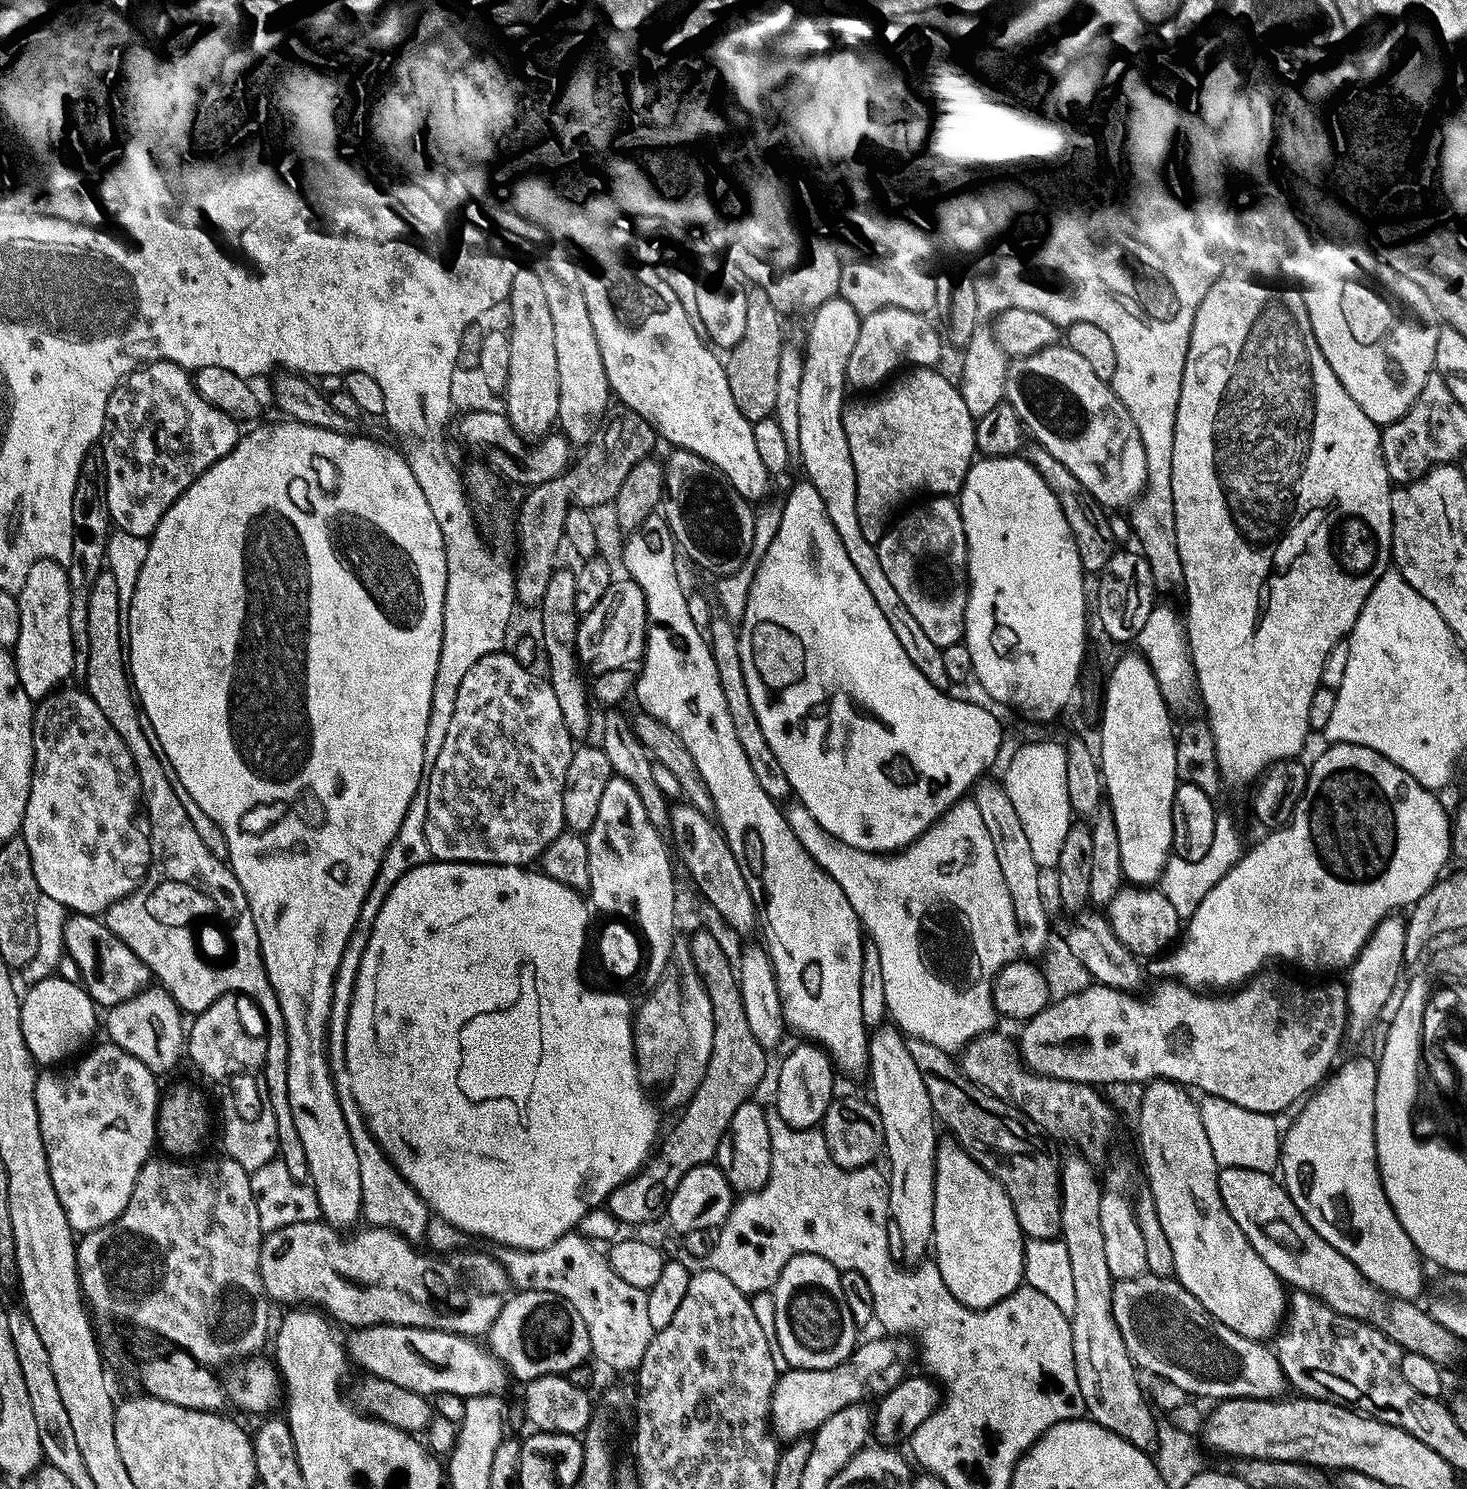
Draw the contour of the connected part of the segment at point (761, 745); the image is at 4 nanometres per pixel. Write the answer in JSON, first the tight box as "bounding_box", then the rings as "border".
{"bounding_box":[710,618,793,802],"border":[[[727,618],[713,619],[710,627],[710,643],[714,662],[718,662],[718,678],[722,678],[722,694],[726,694],[726,710],[730,710],[730,718],[734,718],[734,730],[738,733],[738,742],[746,753],[746,758],[750,761],[750,766],[754,769],[754,775],[757,776],[762,790],[766,790],[766,794],[770,794],[772,800],[784,802],[787,796],[793,795],[793,790],[774,750],[770,750],[770,742],[766,742],[762,722],[758,722],[758,714],[754,714],[754,706],[750,703],[746,673],[742,670],[740,634],[737,625]]]}

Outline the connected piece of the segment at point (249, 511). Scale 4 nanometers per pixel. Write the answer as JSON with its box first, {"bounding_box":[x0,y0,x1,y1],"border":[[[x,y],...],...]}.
{"bounding_box":[126,422,448,1230],"border":[[[286,422],[288,424],[272,424],[269,428],[260,428],[243,437],[240,445],[232,451],[222,462],[215,464],[202,478],[196,480],[190,490],[186,490],[183,498],[164,515],[158,530],[150,538],[146,566],[142,566],[142,574],[138,578],[138,590],[134,590],[134,606],[127,613],[130,618],[130,634],[126,637],[126,659],[130,665],[130,679],[142,709],[142,715],[174,777],[177,785],[182,789],[188,800],[198,802],[214,822],[226,834],[226,842],[230,850],[230,865],[233,874],[238,878],[246,898],[250,902],[250,910],[254,914],[254,922],[260,939],[262,958],[266,966],[266,974],[270,978],[270,986],[274,986],[274,994],[282,1006],[282,1014],[286,1018],[288,1027],[288,1041],[290,1042],[290,1110],[294,1114],[294,1126],[298,1126],[298,1134],[302,1134],[302,1146],[306,1149],[306,1162],[310,1162],[310,1184],[320,1204],[320,1215],[331,1227],[345,1230],[351,1224],[361,1223],[364,1214],[362,1202],[362,1170],[358,1170],[358,1150],[354,1150],[354,1138],[350,1138],[350,1130],[346,1126],[346,1114],[340,1105],[340,1092],[334,1079],[330,1063],[330,1025],[332,1022],[332,999],[336,975],[342,966],[342,958],[348,949],[350,938],[360,921],[362,906],[366,906],[366,898],[374,886],[380,873],[382,862],[386,858],[388,848],[398,838],[398,830],[402,830],[402,822],[406,822],[406,810],[410,810],[410,802],[418,794],[418,790],[425,783],[426,769],[426,730],[430,726],[432,713],[432,699],[434,698],[434,678],[438,678],[438,666],[442,654],[442,638],[444,637],[444,611],[446,610],[446,586],[448,585],[448,567],[446,566],[446,542],[442,538],[442,530],[434,519],[434,513],[426,502],[426,494],[422,494],[422,486],[418,486],[418,478],[414,478],[414,470],[408,464],[407,455],[403,451],[395,452],[376,440],[367,440],[364,434],[357,436],[343,436],[331,433],[330,430],[311,428],[308,424]]]}

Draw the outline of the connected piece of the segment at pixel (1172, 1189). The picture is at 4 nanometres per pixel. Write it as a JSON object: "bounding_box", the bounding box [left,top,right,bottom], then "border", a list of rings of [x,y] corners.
{"bounding_box":[1140,1080,1290,1341],"border":[[[1154,1080],[1143,1092],[1144,1097],[1140,1100],[1140,1152],[1144,1155],[1144,1172],[1148,1175],[1146,1188],[1154,1198],[1158,1222],[1162,1222],[1170,1250],[1174,1250],[1175,1279],[1186,1291],[1194,1294],[1202,1306],[1206,1306],[1213,1320],[1222,1322],[1247,1340],[1271,1341],[1281,1331],[1289,1315],[1290,1296],[1284,1281],[1270,1270],[1270,1266],[1266,1266],[1266,1262],[1262,1262],[1262,1258],[1258,1258],[1258,1250],[1250,1246],[1246,1234],[1238,1230],[1238,1222],[1230,1218],[1226,1202],[1222,1202],[1222,1169],[1214,1158],[1210,1138],[1206,1138],[1199,1103],[1195,1099],[1192,1101],[1193,1093],[1189,1089],[1169,1080]]]}

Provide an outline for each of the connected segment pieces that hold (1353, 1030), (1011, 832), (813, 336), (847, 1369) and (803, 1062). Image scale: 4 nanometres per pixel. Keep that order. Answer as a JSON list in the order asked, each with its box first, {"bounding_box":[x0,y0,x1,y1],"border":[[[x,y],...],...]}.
[{"bounding_box":[1346,914,1407,1041],"border":[[[1393,914],[1377,926],[1374,934],[1366,942],[1366,946],[1360,951],[1360,957],[1356,959],[1355,964],[1347,973],[1349,976],[1348,980],[1346,979],[1348,990],[1348,1030],[1346,1036],[1349,1041],[1367,1038],[1368,1031],[1379,1022],[1384,1007],[1388,1003],[1390,1003],[1389,1005],[1393,1003],[1394,997],[1401,987],[1400,975],[1406,972],[1404,959],[1407,923],[1403,919],[1400,921],[1400,918],[1399,915]]]},{"bounding_box":[974,783,1054,958],"border":[[[981,783],[975,789],[974,799],[978,810],[982,810],[982,818],[986,821],[986,830],[990,830],[990,838],[994,838],[994,854],[998,854],[998,866],[1014,902],[1016,921],[1021,926],[1020,946],[1023,955],[1028,958],[1043,957],[1048,940],[1054,935],[1054,929],[1048,925],[1048,908],[1044,905],[1044,892],[1040,889],[1042,869],[1035,861],[1030,840],[1022,826],[1022,818],[1018,818],[1018,810],[1014,810],[1014,804],[999,783]]]},{"bounding_box":[798,302,952,691],"border":[[[833,302],[818,309],[811,320],[808,352],[806,348],[804,356],[804,377],[798,394],[799,463],[800,460],[804,463],[807,483],[812,484],[818,494],[822,494],[822,502],[826,502],[826,514],[830,514],[830,522],[834,522],[834,530],[838,530],[838,538],[842,538],[842,546],[846,546],[850,562],[854,562],[862,582],[866,582],[866,587],[870,589],[874,602],[878,602],[882,614],[886,614],[886,622],[893,627],[902,650],[906,651],[910,662],[914,662],[914,666],[936,689],[949,691],[952,685],[946,671],[943,649],[930,641],[922,626],[915,621],[914,614],[906,610],[906,602],[902,602],[902,597],[898,590],[894,590],[894,585],[882,567],[879,547],[866,542],[858,520],[858,474],[855,473],[854,460],[851,458],[843,416],[846,405],[844,395],[850,392],[850,357],[854,354],[854,346],[858,346],[862,317],[849,304]]]},{"bounding_box":[770,1339,906,1442],"border":[[[883,1339],[861,1343],[847,1362],[829,1372],[785,1371],[785,1376],[783,1373],[777,1379],[776,1389],[772,1391],[770,1427],[773,1433],[787,1442],[811,1437],[826,1421],[834,1418],[834,1414],[867,1401],[867,1396],[882,1398],[897,1388],[906,1376],[904,1364],[900,1361],[899,1350],[892,1345],[895,1343],[891,1339]]]},{"bounding_box":[774,1043,837,1130],"border":[[[801,1043],[801,1048],[796,1048],[784,1060],[784,1065],[780,1068],[780,1085],[776,1088],[776,1104],[774,1110],[782,1118],[782,1122],[786,1122],[786,1126],[790,1126],[794,1130],[816,1130],[821,1127],[826,1118],[826,1110],[830,1110],[832,1101],[837,1095],[836,1092],[836,1076],[837,1069],[832,1063],[832,1059],[828,1056],[823,1048],[811,1043]]]}]

